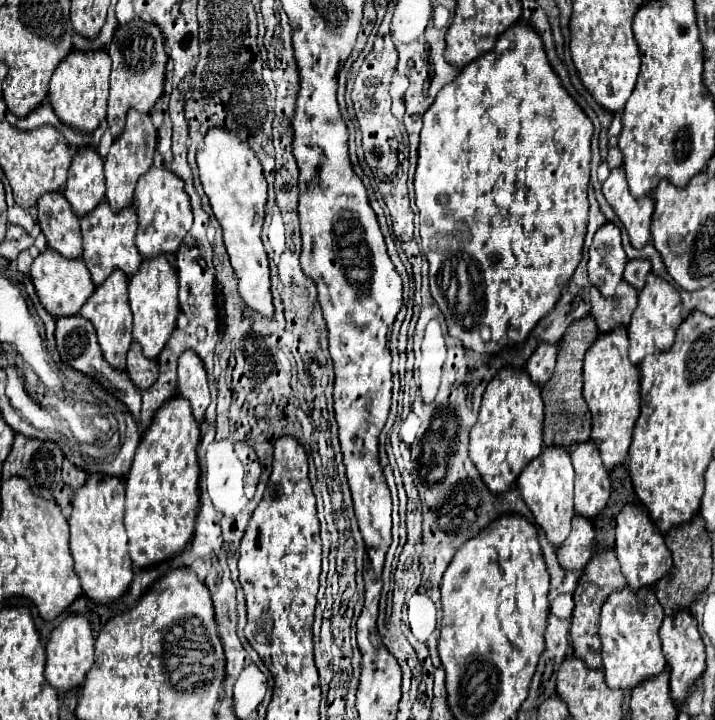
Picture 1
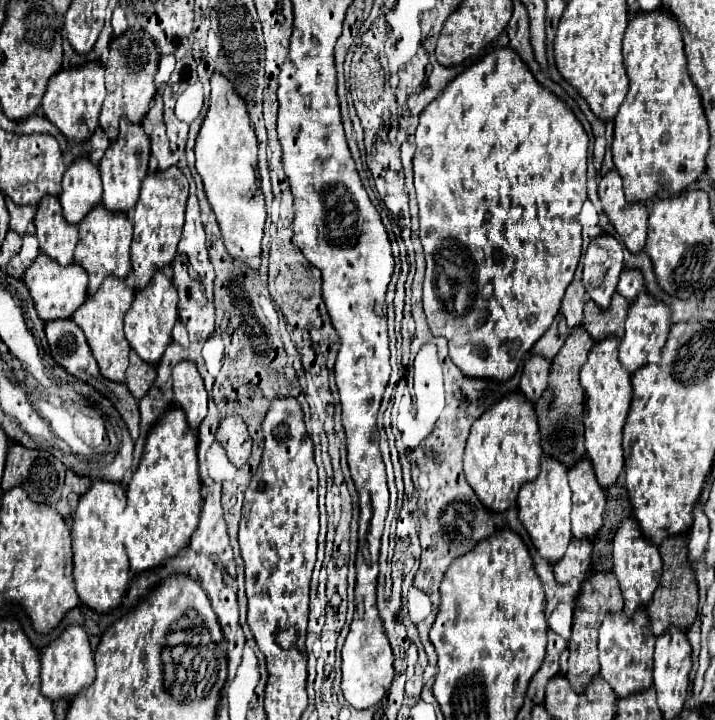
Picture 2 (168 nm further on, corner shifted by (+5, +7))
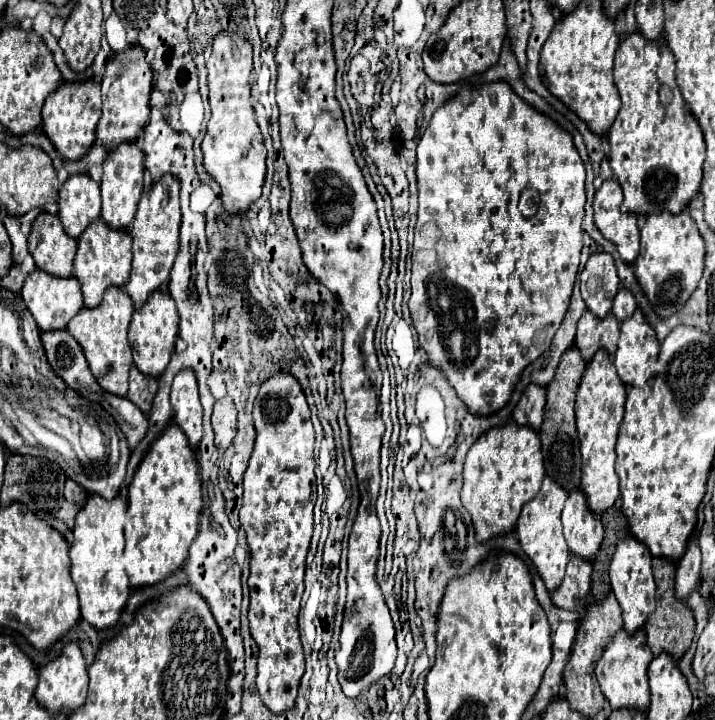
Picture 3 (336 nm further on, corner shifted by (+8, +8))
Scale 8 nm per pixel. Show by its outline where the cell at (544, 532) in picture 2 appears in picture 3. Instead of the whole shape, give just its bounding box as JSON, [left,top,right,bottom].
[516,479,570,593]

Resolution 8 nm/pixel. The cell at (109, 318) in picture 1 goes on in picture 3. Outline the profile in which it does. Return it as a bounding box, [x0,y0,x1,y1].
[66,287,134,397]

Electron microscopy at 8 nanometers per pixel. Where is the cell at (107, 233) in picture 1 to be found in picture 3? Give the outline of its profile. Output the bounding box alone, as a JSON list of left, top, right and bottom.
[72,219,132,307]

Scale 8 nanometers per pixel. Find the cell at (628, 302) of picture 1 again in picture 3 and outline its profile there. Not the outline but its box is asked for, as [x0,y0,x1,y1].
[574,311,620,363]

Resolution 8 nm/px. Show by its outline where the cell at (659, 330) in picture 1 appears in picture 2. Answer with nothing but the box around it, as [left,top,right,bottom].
[619,292,671,374]

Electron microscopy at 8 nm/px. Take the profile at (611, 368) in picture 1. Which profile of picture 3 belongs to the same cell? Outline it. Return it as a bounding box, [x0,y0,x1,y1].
[576,351,626,513]

